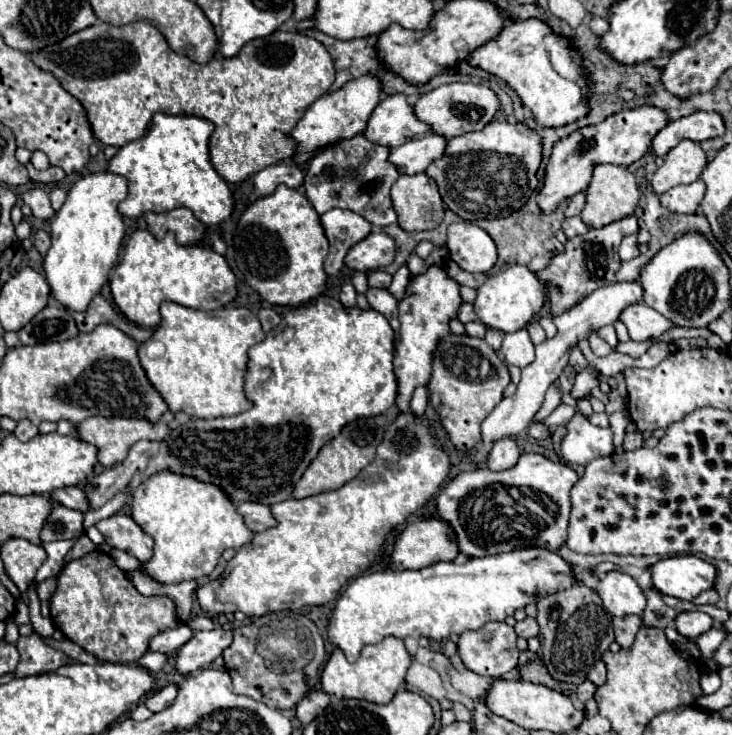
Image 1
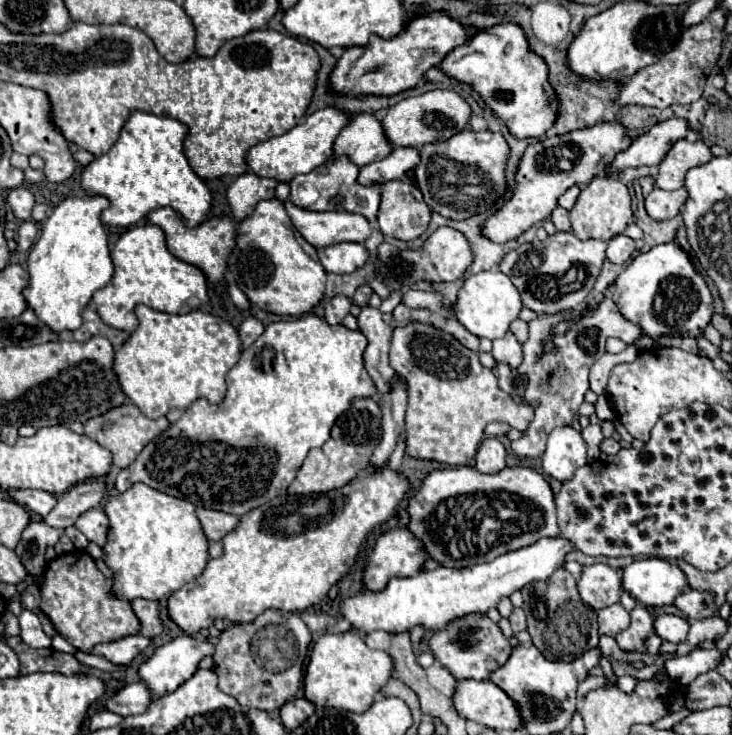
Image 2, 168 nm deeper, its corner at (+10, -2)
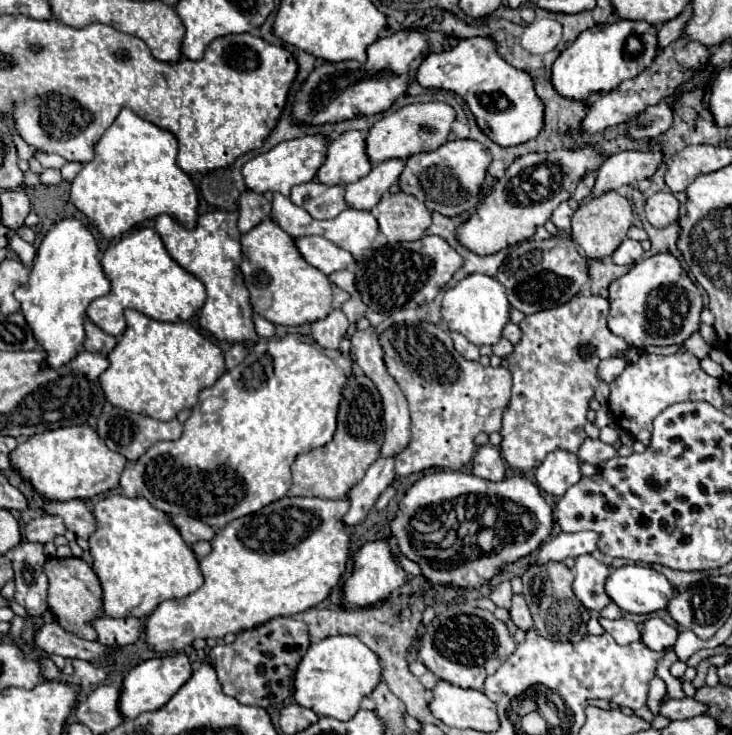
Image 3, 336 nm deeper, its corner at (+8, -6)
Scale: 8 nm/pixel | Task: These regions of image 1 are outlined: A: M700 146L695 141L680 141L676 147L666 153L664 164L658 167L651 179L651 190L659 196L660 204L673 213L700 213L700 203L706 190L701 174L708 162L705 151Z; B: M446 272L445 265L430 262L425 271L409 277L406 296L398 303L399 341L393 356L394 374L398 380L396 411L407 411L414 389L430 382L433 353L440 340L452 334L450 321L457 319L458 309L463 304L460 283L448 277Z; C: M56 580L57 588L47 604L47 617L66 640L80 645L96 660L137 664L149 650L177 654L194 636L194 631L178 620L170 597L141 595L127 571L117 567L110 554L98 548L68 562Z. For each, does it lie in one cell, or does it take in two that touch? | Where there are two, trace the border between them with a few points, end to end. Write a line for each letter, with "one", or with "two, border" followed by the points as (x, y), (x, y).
A: two, border (700, 178), (687, 183), (675, 184), (659, 196)
B: one
C: two, border (181, 623), (173, 628), (159, 632), (148, 643), (149, 649)

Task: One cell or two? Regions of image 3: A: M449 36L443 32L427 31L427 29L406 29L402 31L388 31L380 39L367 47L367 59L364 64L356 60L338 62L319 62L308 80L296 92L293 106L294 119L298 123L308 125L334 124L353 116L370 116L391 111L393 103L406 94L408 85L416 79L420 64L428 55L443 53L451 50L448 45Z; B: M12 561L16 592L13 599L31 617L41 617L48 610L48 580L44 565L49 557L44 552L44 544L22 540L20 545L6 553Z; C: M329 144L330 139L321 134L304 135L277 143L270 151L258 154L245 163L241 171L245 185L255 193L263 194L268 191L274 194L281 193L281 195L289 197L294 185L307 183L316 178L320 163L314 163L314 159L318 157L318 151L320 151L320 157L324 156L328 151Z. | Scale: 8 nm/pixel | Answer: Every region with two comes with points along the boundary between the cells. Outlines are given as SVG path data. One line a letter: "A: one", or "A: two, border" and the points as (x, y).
A: one
B: one
C: one

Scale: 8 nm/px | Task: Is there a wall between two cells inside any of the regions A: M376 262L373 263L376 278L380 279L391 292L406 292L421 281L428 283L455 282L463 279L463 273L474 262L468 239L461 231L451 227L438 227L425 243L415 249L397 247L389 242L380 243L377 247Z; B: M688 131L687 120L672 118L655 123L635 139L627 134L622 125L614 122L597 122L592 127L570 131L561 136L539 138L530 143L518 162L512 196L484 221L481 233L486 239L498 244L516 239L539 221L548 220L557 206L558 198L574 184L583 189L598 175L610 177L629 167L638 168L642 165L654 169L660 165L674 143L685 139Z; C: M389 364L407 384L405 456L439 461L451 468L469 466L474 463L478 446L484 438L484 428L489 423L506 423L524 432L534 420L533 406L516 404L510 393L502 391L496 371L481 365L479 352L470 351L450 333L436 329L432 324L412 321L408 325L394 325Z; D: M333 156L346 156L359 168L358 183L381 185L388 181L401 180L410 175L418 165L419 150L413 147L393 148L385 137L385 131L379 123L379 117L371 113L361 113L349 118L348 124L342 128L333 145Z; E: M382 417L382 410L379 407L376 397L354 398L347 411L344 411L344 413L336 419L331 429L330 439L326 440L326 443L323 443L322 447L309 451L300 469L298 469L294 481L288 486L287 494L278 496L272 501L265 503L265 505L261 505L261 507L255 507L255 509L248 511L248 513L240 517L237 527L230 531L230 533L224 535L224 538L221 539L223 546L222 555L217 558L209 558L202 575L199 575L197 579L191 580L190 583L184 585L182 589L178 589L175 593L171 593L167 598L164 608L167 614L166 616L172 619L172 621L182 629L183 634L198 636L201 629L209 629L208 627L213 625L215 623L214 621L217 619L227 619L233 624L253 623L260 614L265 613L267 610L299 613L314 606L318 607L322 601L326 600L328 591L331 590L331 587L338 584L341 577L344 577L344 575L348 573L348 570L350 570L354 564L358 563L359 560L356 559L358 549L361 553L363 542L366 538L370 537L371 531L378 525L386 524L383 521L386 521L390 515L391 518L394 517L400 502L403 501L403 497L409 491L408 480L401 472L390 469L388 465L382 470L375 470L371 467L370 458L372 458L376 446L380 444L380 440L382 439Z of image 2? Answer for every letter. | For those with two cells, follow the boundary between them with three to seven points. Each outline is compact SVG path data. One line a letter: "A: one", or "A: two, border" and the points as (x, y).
A: one
B: two, border (633, 139), (603, 169), (603, 173)
C: one
D: two, border (393, 148), (386, 156), (358, 167)
E: two, border (370, 466), (360, 470), (354, 478), (341, 487), (326, 492), (287, 494)

